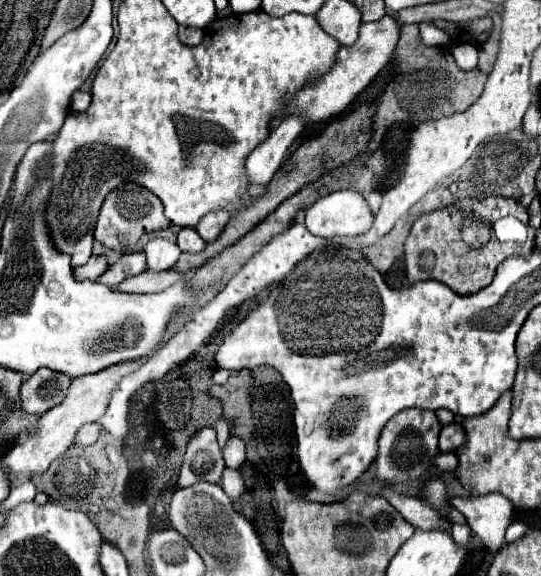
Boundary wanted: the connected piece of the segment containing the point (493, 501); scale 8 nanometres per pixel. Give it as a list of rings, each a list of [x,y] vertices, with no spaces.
[[[488,493],[470,499],[456,497],[452,499],[452,505],[466,517],[480,545],[486,547],[488,553],[496,553],[504,545],[504,533],[516,513],[510,499],[500,493]]]

